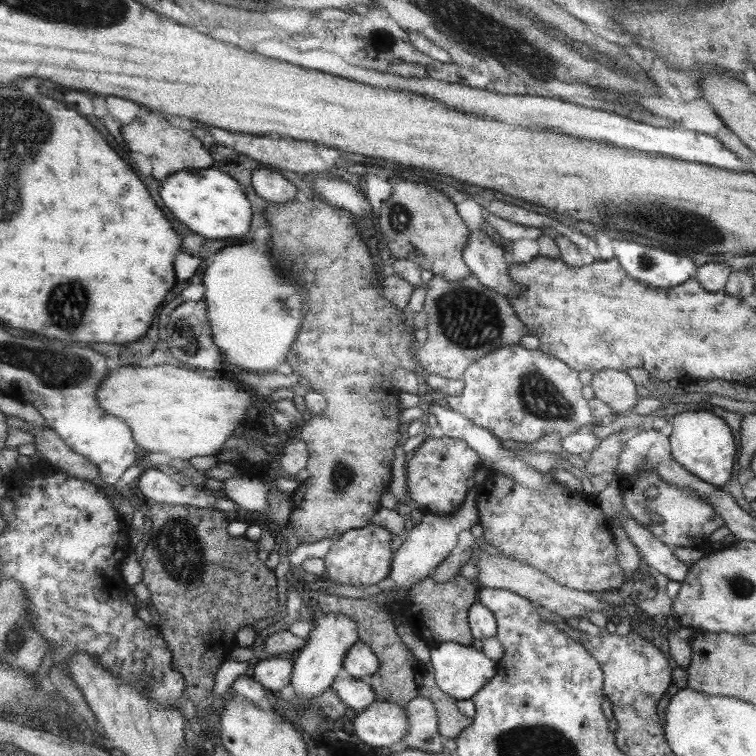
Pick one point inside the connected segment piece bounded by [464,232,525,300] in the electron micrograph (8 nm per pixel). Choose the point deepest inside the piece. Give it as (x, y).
(485, 258)

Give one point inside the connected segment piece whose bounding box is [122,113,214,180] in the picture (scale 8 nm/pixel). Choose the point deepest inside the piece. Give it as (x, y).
(172, 149)

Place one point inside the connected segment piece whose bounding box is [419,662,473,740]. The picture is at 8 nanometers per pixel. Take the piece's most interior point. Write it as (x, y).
(452, 722)

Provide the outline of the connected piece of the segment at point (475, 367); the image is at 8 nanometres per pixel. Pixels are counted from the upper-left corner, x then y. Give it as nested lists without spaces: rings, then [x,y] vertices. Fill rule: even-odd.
[[[518,344],[494,350],[474,361],[462,379],[462,395],[447,397],[450,409],[488,429],[501,441],[536,442],[536,416],[540,418],[540,438],[554,432],[568,437],[601,423],[588,400],[582,398],[578,372],[540,349],[526,349]]]

